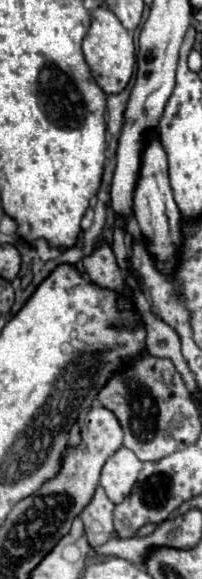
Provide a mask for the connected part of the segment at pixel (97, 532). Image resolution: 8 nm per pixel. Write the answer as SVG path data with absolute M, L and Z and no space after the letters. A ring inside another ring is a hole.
M99 486L95 496L79 514L85 524L85 534L91 546L99 546L111 538L113 532L113 508L115 504L105 496L105 490Z

